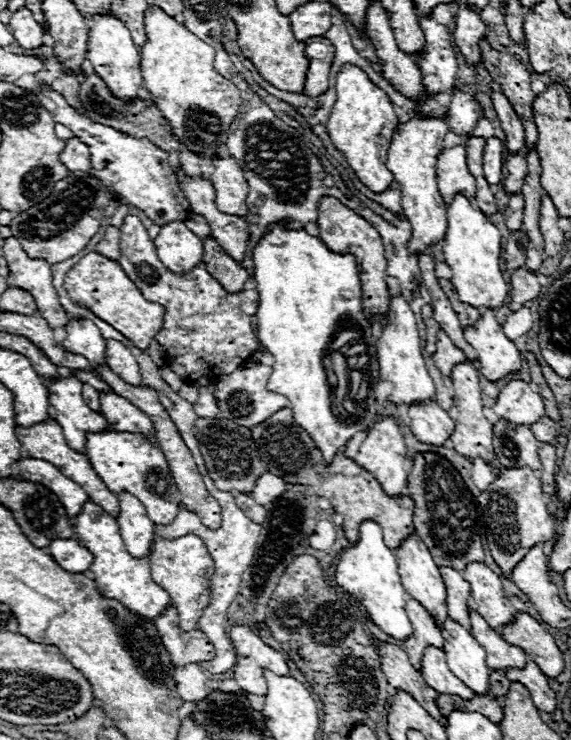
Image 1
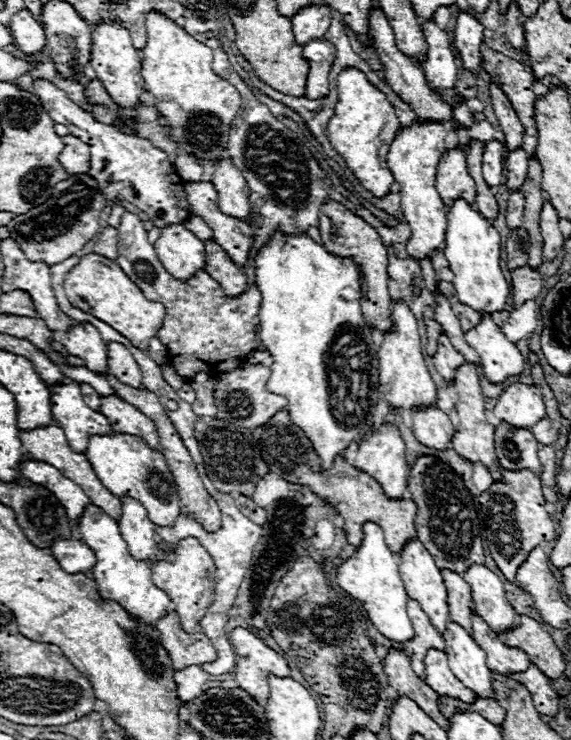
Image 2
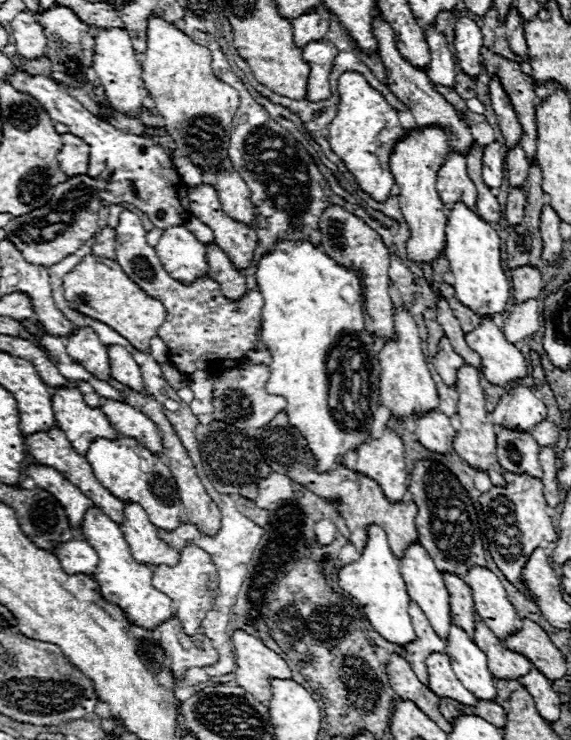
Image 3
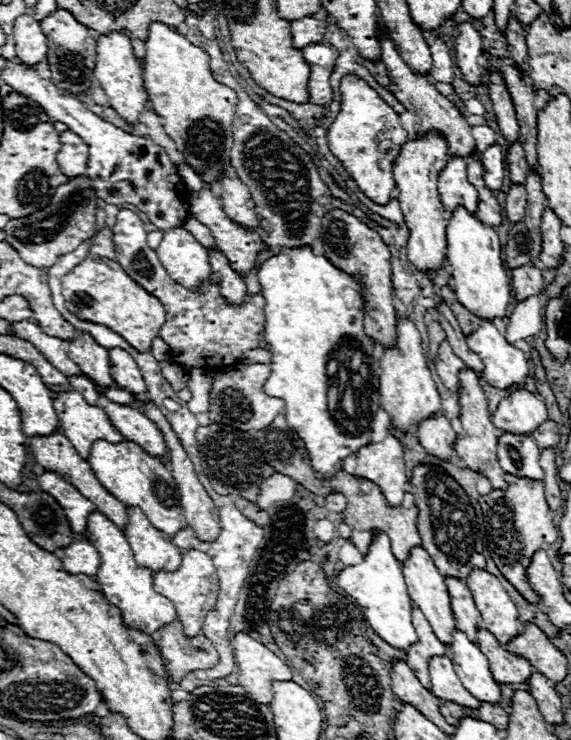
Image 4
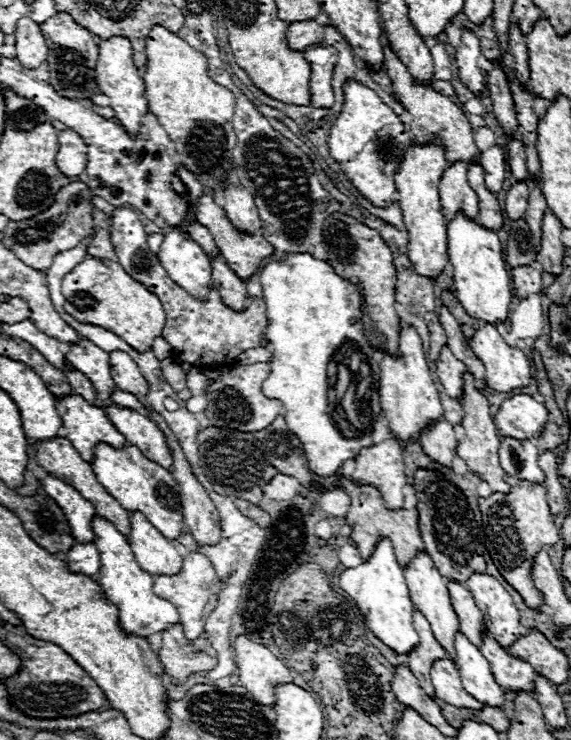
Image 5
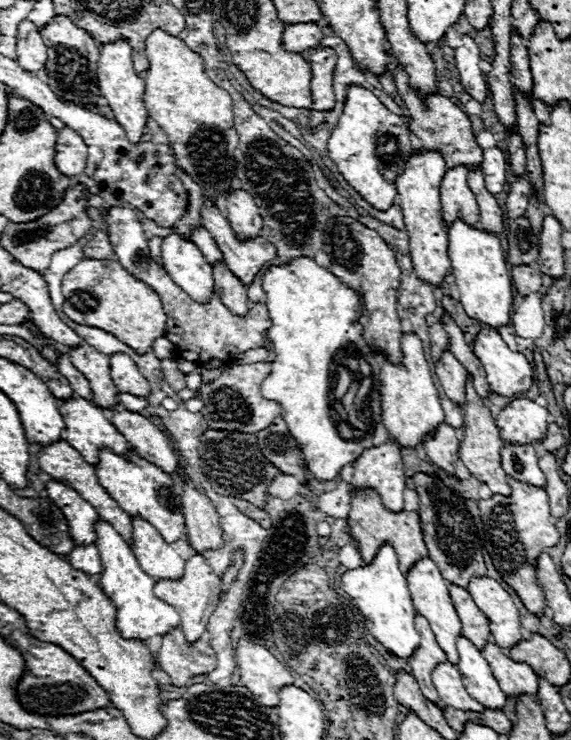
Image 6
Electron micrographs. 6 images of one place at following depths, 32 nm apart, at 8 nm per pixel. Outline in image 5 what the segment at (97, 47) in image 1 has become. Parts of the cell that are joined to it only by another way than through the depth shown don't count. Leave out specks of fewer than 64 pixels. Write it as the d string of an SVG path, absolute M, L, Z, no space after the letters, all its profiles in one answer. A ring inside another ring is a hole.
M124 36L102 40L98 46L100 46L98 48L100 56L98 56L98 64L96 64L98 88L104 96L110 98L110 108L114 110L116 118L126 128L126 132L130 132L130 136L138 138L140 126L142 126L142 116L148 112L148 108L146 108L146 98L144 98L144 80L132 60L132 46L130 46L128 38L124 38Z

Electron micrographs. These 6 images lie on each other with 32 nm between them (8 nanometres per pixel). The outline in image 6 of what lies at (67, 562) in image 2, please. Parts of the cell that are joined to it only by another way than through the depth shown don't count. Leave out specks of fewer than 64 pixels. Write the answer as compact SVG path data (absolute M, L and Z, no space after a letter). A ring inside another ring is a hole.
M94 544L88 546L76 546L72 550L72 554L64 556L66 562L72 564L72 568L82 570L84 574L92 576L92 574L102 574L102 562L98 556L98 548Z

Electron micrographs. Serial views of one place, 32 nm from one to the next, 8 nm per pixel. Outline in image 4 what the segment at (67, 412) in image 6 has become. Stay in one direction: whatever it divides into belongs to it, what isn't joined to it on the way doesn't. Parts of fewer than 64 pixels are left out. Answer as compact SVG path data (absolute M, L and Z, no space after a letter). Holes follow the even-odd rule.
M74 390L54 394L54 410L58 412L64 436L74 444L84 460L88 460L94 440L104 438L110 440L110 444L118 444L118 440L124 438L112 426L102 408L90 406L82 394Z

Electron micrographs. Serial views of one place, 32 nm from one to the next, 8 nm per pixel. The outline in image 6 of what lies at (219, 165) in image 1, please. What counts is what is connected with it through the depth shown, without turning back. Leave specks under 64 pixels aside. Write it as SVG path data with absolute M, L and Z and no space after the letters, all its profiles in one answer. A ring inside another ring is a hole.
M230 192L226 198L226 208L230 226L234 228L234 234L238 234L240 240L252 240L254 236L260 236L264 222L258 212L258 206L254 204L254 198L248 192Z

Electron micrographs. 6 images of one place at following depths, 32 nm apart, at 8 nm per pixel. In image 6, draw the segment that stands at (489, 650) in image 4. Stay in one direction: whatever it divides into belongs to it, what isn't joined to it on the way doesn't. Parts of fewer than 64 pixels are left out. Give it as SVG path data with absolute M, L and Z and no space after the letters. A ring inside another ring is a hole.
M490 642L482 650L482 656L486 656L486 662L490 664L490 668L494 668L494 676L498 676L498 684L502 684L502 690L508 696L536 696L538 676L528 664L510 660L500 652L500 648L494 642Z

